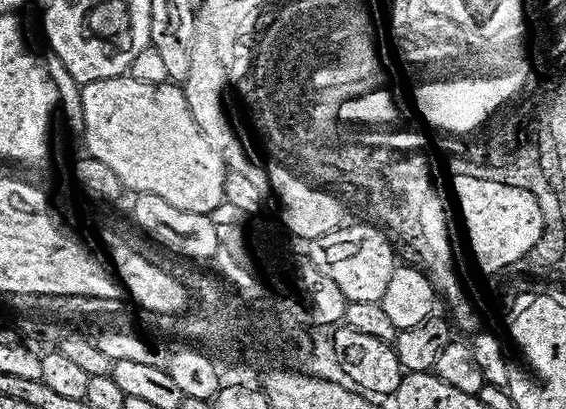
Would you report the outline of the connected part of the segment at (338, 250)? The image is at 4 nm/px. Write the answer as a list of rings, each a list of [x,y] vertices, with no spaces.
[[[343,224],[324,236],[316,236],[305,243],[305,257],[340,290],[347,302],[364,300],[378,302],[390,274],[396,269],[391,239],[377,225],[349,226]]]

